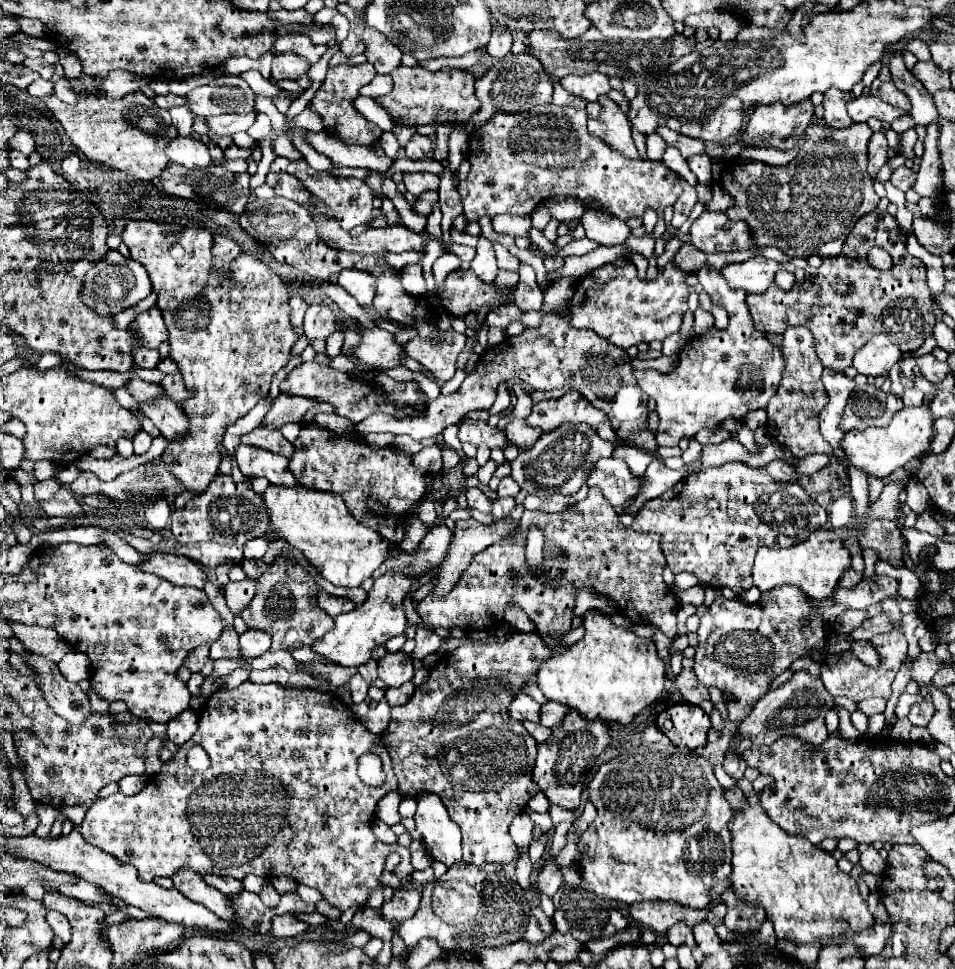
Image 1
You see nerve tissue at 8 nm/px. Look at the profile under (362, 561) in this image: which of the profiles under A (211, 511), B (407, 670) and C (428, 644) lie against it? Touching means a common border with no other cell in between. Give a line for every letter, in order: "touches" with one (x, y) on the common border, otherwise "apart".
A: touches (267, 512)
B: apart
C: apart

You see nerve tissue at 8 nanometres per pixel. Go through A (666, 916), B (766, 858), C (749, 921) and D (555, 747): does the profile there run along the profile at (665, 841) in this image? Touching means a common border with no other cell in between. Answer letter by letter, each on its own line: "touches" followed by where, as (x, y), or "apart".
A: touches (671, 901)
B: touches (731, 849)
C: touches (723, 891)
D: touches (588, 779)

